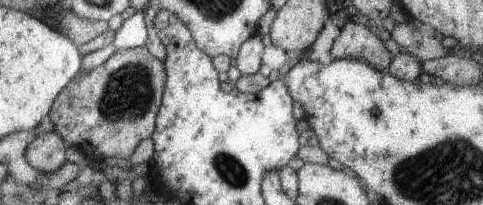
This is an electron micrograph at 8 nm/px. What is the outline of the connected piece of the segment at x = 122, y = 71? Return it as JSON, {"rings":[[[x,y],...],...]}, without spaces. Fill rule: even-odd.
{"rings":[[[145,47],[120,49],[90,71],[79,70],[56,97],[48,119],[65,144],[75,146],[87,161],[99,163],[108,157],[130,158],[142,140],[152,138],[156,117],[163,101],[166,84],[165,63],[154,58]]]}

